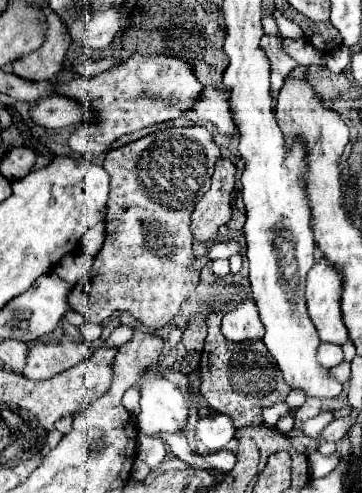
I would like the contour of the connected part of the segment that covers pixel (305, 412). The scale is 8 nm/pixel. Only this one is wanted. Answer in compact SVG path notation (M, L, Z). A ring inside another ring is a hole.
M307 398L303 408L299 408L299 420L307 420L311 416L317 416L321 412L321 398Z

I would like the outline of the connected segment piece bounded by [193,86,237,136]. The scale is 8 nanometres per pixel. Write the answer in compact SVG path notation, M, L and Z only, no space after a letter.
M205 86L201 90L201 94L199 94L199 100L195 100L195 108L193 110L197 112L199 118L209 120L211 124L215 124L215 128L221 134L233 136L237 130L235 130L235 124L233 124L231 114L229 114L227 98L229 98L227 90Z

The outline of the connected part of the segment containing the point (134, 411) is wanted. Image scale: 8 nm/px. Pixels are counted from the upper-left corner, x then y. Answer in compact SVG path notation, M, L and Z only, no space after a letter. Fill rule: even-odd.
M129 388L125 394L123 394L123 406L125 410L135 418L139 414L139 392L135 388Z

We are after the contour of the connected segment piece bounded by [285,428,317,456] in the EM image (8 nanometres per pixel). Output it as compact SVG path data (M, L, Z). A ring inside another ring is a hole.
M289 430L289 432L285 432L285 436L289 438L289 442L295 446L295 450L297 452L303 452L305 456L309 456L311 452L315 452L317 450L317 442L315 442L315 438L311 438L311 436L307 436L303 430Z

